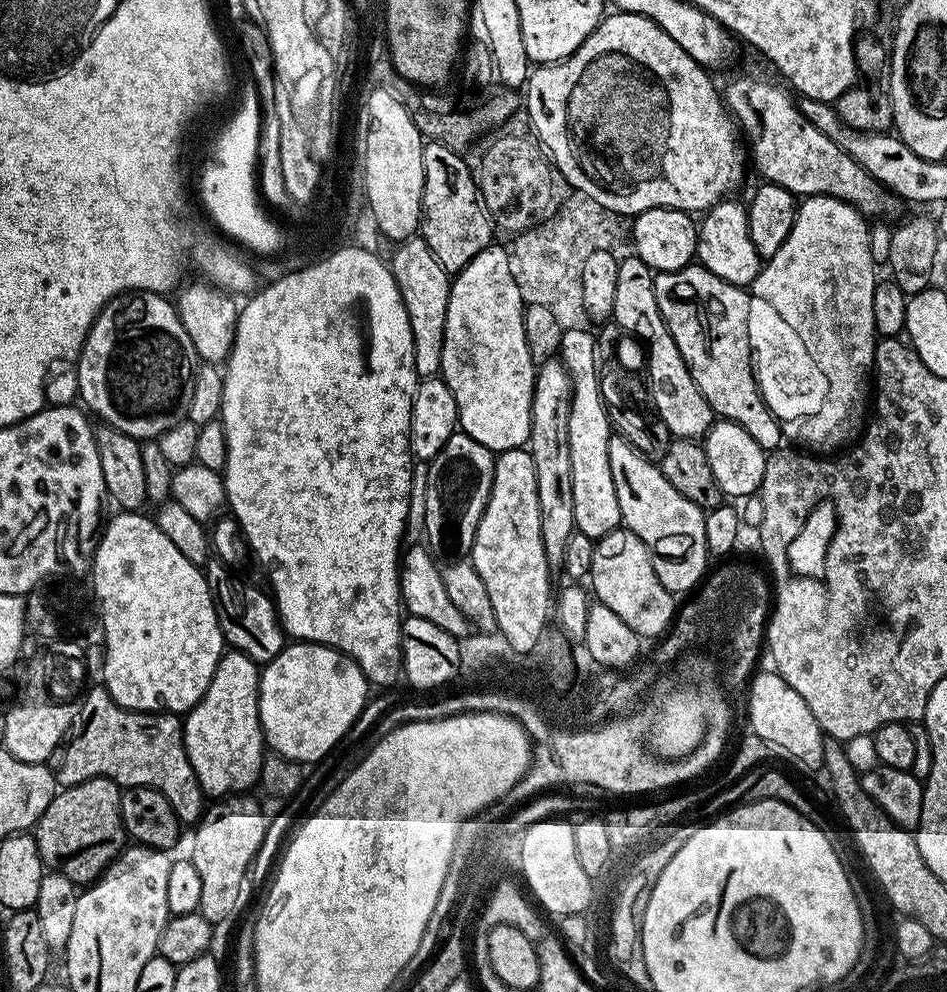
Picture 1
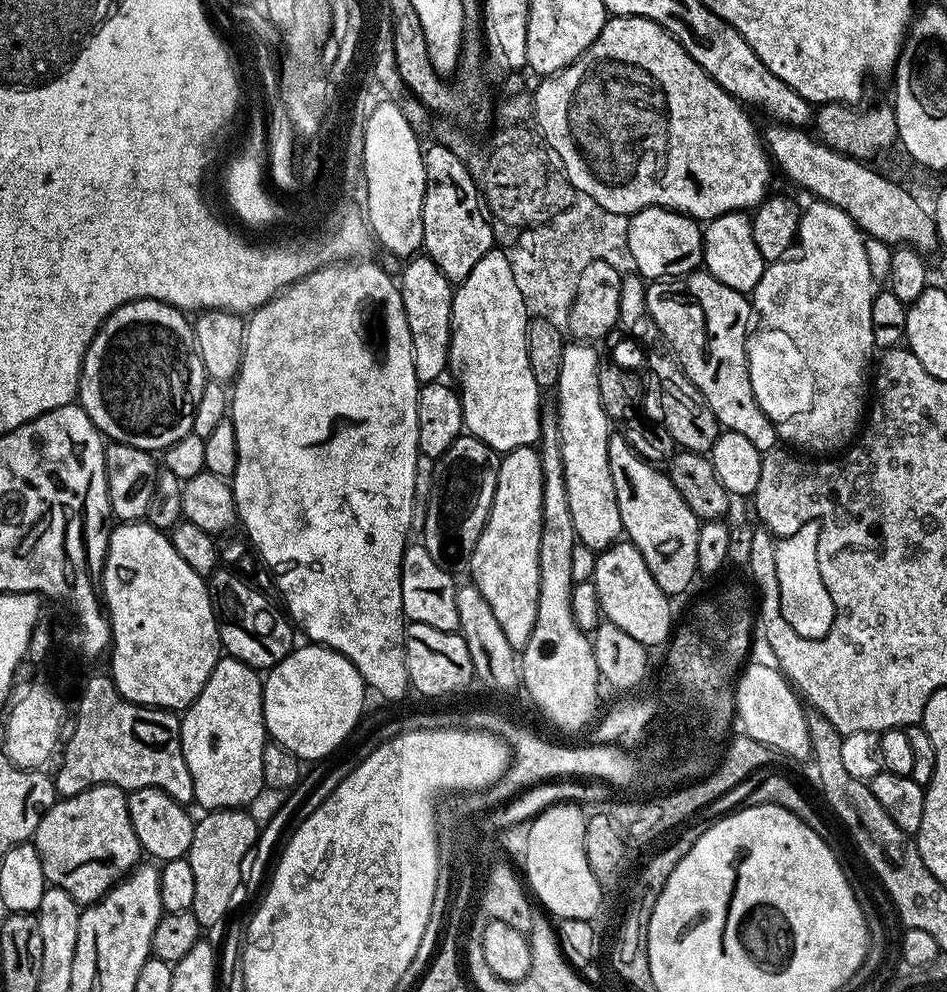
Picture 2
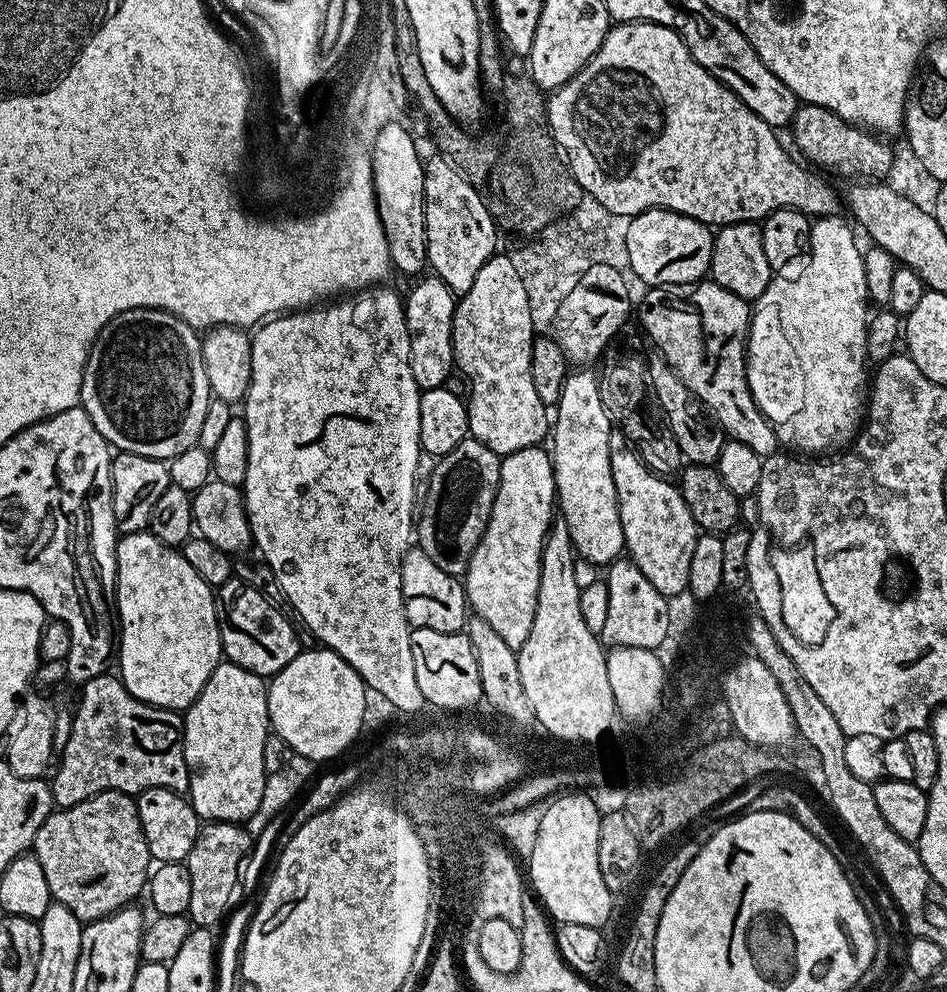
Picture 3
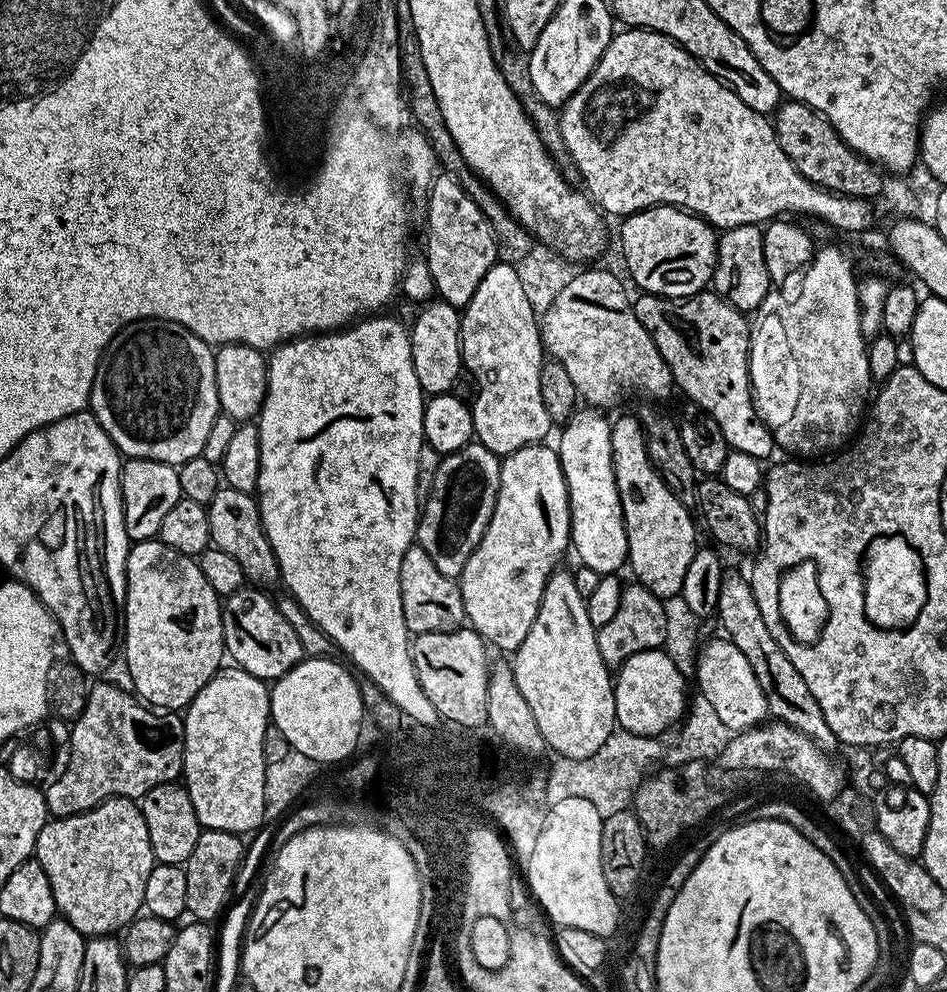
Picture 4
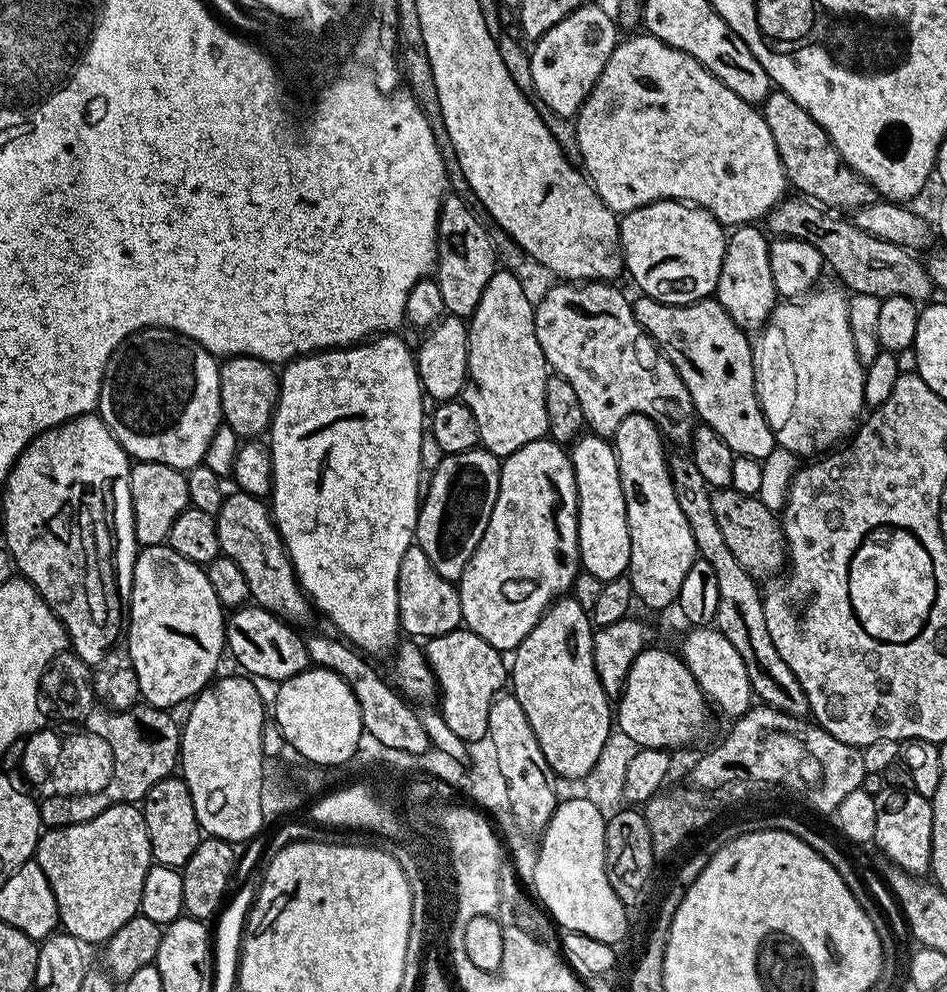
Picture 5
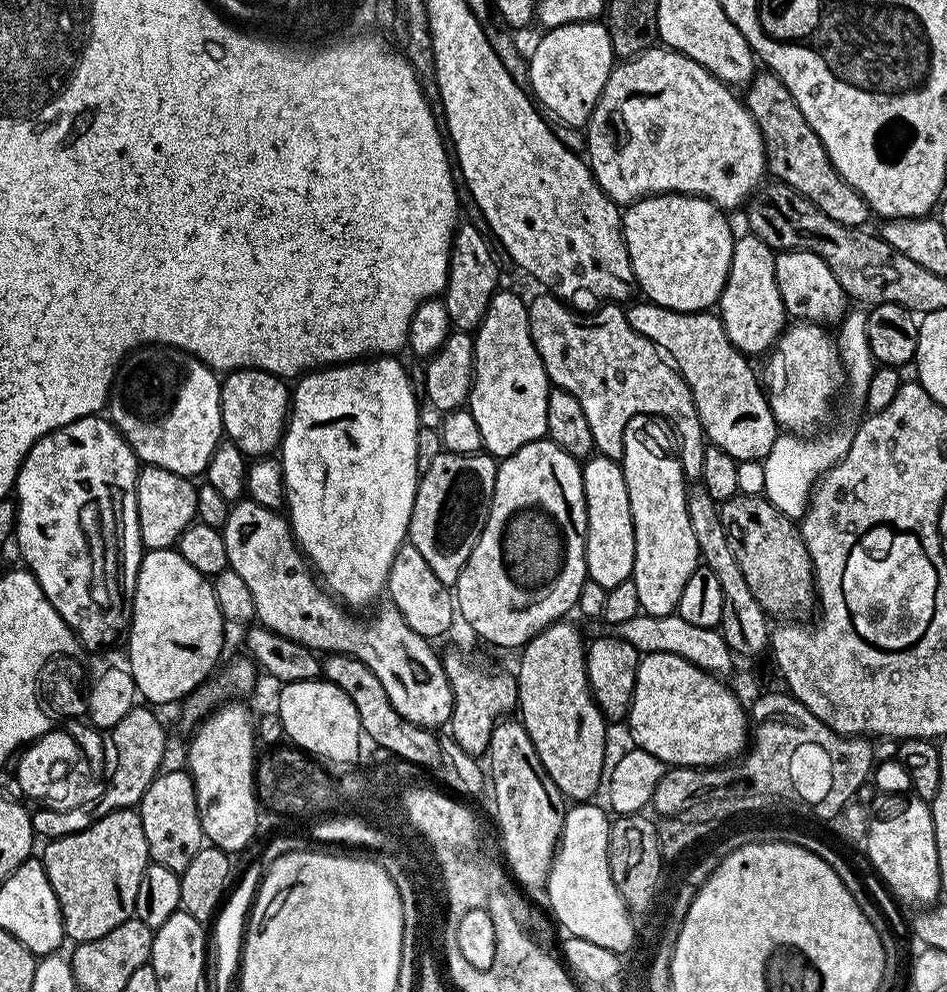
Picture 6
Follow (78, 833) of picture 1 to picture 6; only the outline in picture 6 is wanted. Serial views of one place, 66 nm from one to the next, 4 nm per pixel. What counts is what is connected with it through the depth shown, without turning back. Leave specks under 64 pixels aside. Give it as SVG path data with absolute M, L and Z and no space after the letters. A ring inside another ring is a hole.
M112 811L97 817L86 830L47 841L43 847L40 861L58 898L64 934L69 941L77 944L102 938L133 917L139 883L151 861L139 811Z

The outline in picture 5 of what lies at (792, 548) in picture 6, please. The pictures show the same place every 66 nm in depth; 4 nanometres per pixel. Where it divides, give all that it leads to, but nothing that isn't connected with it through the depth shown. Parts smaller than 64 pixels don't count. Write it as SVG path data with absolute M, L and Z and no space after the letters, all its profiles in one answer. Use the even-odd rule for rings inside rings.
M717 488L712 492L714 518L718 518L718 526L722 530L722 538L726 538L726 546L730 546L730 554L738 558L738 562L751 575L753 580L764 582L767 576L779 577L780 571L786 568L786 541L782 520L773 509L767 508L759 496L747 496L733 488Z

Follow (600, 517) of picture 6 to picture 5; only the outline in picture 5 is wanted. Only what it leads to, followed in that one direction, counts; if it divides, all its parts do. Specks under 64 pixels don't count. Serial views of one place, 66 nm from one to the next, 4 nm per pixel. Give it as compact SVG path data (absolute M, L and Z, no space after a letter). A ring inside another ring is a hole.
M584 434L571 445L570 459L578 494L578 546L581 569L594 574L594 578L599 580L613 580L627 573L630 562L630 526L626 518L626 498L622 494L616 449L603 436Z

